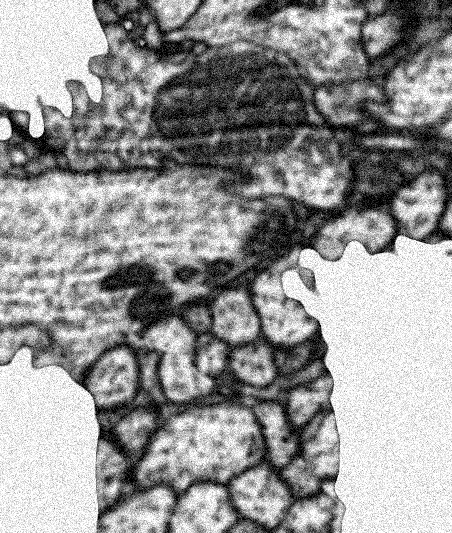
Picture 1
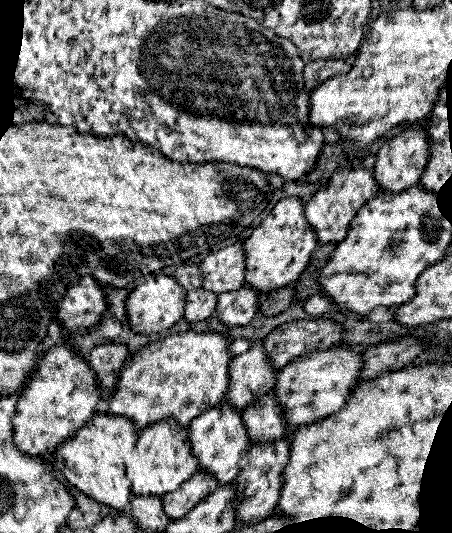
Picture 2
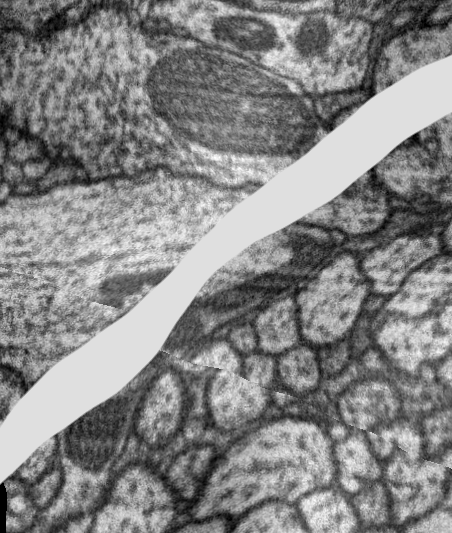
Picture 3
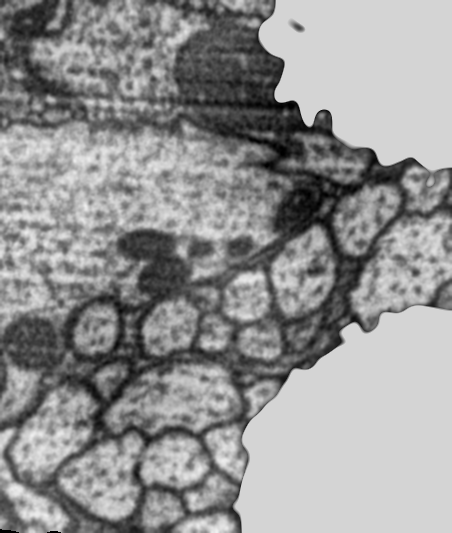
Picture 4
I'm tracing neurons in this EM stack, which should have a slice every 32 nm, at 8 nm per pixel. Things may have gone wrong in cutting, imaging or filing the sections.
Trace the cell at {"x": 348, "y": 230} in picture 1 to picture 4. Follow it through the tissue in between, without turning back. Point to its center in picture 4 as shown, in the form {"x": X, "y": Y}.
{"x": 361, "y": 216}

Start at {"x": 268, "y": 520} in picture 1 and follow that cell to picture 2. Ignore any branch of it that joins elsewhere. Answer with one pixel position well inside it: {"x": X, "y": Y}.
{"x": 221, "y": 442}

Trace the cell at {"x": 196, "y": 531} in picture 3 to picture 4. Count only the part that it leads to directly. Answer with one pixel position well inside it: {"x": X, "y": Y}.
{"x": 102, "y": 480}

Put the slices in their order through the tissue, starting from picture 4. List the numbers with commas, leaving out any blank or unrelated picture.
4, 1, 3, 2

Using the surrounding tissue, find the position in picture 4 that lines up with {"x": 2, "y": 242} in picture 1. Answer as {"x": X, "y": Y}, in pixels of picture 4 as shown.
{"x": 14, "y": 184}

